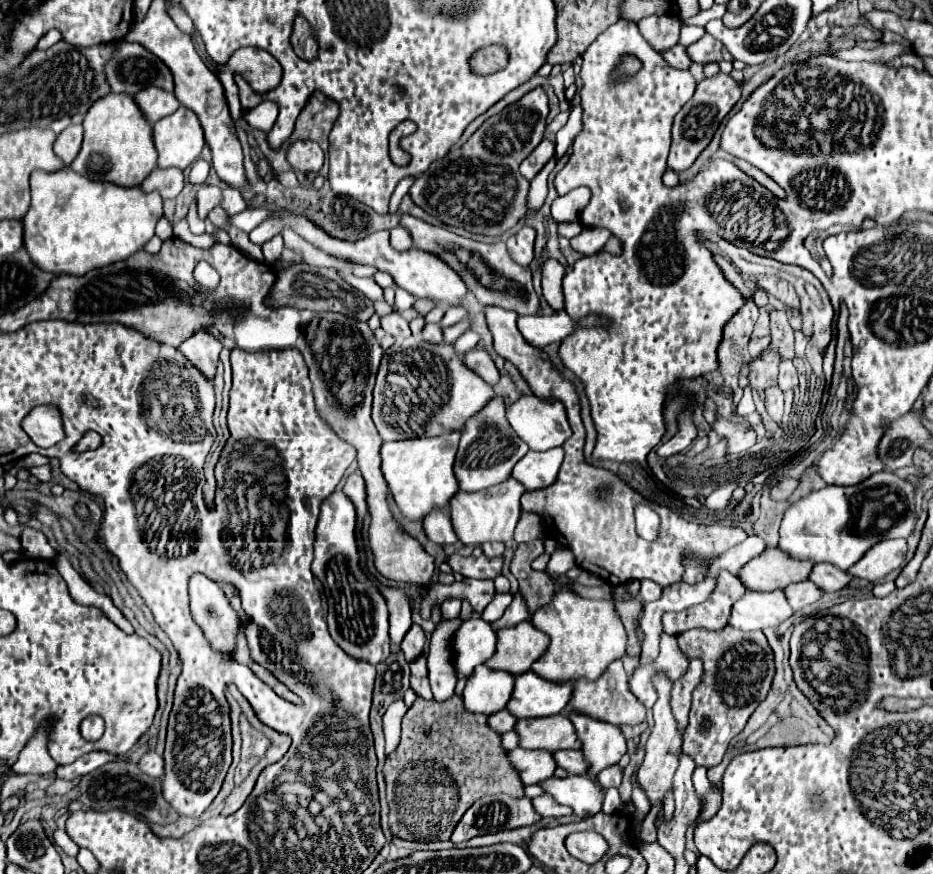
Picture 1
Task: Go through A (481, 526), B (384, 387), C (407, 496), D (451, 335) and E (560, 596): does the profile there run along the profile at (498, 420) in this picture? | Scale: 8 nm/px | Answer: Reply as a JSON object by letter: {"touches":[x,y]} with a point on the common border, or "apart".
{"A":{"touches":[484,488]},"B":{"touches":[477,412]},"C":{"touches":[454,462]},"D":"apart","E":"apart"}

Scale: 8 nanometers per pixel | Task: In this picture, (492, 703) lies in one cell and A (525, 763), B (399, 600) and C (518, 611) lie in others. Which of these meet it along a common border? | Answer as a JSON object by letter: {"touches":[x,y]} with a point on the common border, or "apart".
{"A":"apart","B":"apart","C":"apart"}

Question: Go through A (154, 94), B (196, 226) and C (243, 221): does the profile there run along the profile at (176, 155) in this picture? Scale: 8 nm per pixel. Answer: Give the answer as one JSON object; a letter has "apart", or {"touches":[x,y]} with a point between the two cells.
{"A":{"touches":[167,115]},"B":"apart","C":"apart"}

